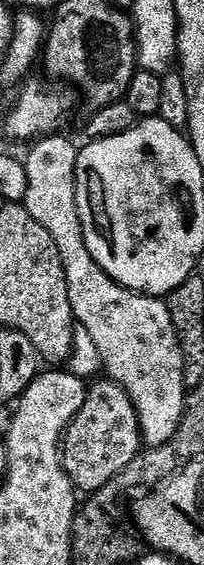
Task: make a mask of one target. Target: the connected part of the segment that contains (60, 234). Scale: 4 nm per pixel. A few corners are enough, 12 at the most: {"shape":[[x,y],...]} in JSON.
{"shape":[[36,141],[23,203],[55,238],[73,317],[171,442],[187,395],[169,305],[112,280],[87,248],[78,145]]}

